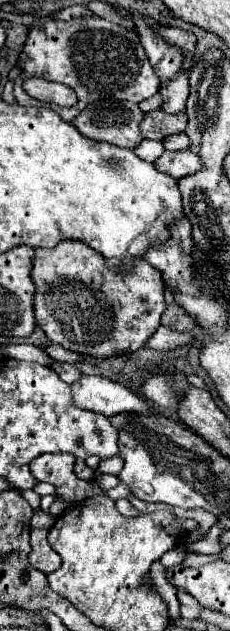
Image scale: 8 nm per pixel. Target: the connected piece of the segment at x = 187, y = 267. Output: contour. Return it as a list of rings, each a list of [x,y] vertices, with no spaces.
[[[188,217],[176,219],[170,227],[170,237],[164,243],[150,243],[144,259],[162,271],[168,287],[196,295],[192,285],[192,225]]]

